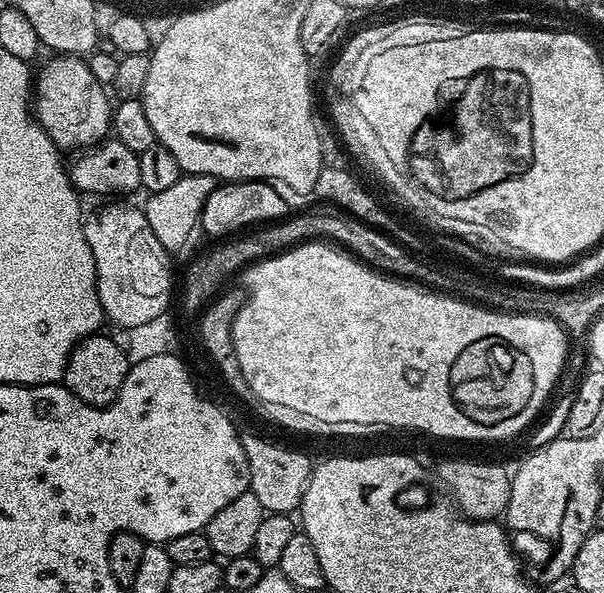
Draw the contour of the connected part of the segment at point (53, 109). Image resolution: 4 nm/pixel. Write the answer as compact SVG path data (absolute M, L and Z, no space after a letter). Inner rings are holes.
M55 55L36 72L36 119L60 150L81 150L100 144L112 132L112 100L96 82L89 63L80 56Z

